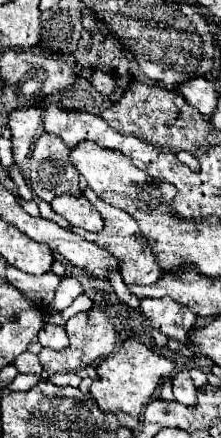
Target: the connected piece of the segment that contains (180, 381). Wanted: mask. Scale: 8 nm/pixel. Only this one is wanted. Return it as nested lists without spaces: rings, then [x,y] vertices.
[[[187,368],[179,370],[173,376],[173,394],[175,394],[175,400],[185,406],[193,406],[193,402],[197,402],[197,388],[193,386],[193,380]]]

